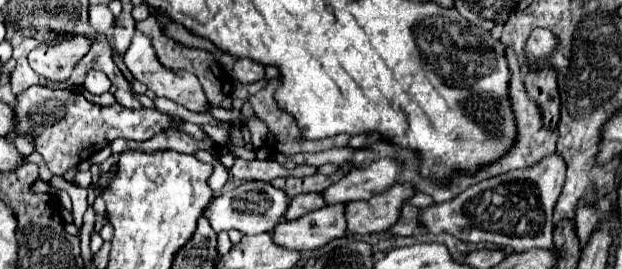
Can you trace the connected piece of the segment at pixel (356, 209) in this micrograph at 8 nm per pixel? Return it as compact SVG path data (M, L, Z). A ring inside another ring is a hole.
M398 183L388 191L368 199L368 201L352 201L346 205L348 233L368 235L388 231L398 223L402 207L416 193L416 187L410 183Z

